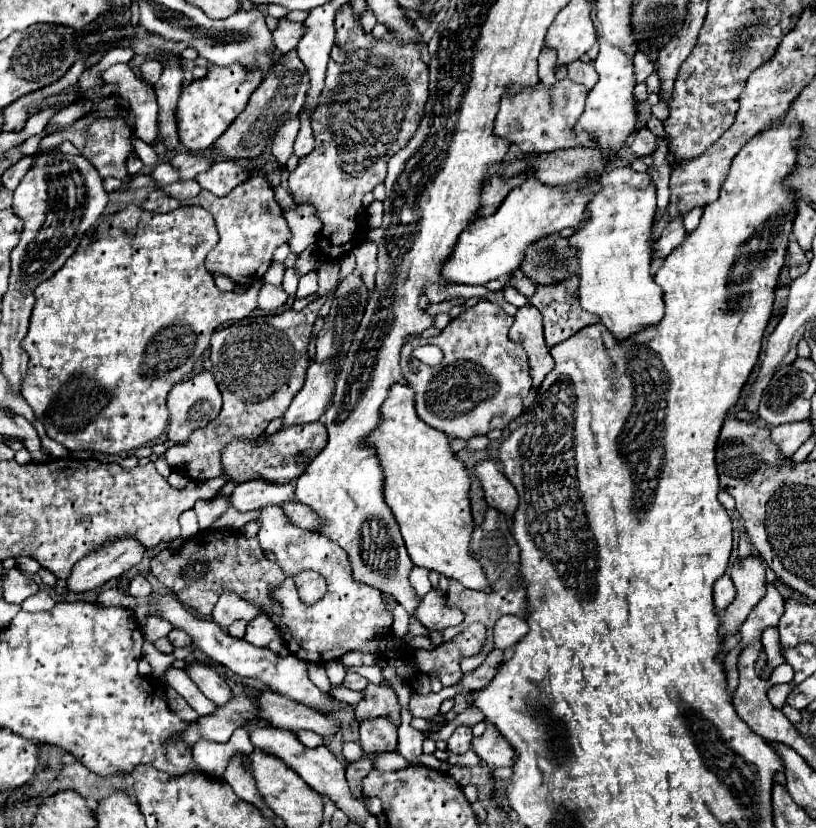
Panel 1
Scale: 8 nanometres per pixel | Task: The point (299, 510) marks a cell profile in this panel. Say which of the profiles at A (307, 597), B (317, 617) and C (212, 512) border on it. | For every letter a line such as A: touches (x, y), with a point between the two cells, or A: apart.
A: apart
B: touches (294, 524)
C: apart

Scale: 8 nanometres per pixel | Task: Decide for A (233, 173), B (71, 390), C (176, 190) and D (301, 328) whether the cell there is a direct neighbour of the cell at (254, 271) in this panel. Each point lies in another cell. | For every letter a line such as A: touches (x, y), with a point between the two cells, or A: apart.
A: touches (228, 192)
B: touches (207, 212)
C: touches (179, 198)
D: apart

